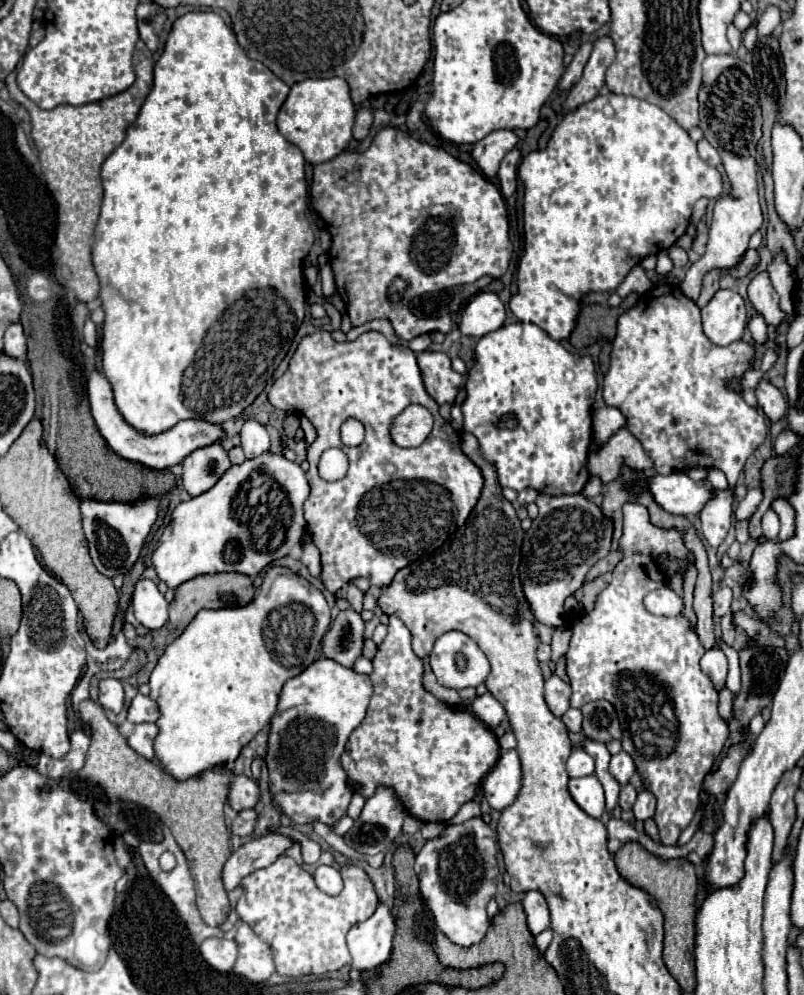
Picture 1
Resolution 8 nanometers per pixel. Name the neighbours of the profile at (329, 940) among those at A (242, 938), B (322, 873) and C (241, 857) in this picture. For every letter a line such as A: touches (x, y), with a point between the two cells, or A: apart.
A: touches (263, 942)
B: touches (325, 892)
C: touches (259, 868)

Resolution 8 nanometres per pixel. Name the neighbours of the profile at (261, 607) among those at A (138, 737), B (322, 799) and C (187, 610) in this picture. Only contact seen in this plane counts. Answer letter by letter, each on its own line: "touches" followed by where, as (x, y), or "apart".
A: touches (153, 741)
B: touches (285, 683)
C: touches (219, 608)

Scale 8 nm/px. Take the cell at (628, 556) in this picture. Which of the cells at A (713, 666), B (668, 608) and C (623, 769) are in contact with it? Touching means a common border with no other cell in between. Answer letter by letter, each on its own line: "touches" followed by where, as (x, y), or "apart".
A: touches (706, 675)
B: touches (651, 612)
C: touches (631, 758)

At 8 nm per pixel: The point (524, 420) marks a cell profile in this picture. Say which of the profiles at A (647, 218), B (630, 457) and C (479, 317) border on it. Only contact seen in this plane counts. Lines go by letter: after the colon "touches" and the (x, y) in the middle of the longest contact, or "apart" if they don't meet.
A: touches (542, 329)
B: touches (587, 465)
C: touches (492, 330)

